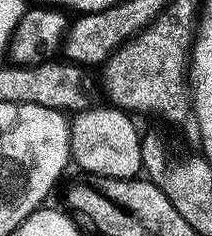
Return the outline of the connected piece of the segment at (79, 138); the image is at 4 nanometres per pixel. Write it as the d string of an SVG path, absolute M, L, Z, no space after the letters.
M90 108L78 113L72 119L73 135L69 141L72 161L76 165L78 162L87 173L94 174L91 176L97 180L102 178L123 181L136 179L143 170L142 131L137 131L137 126L133 123L136 121L126 111L116 108L108 109Z

